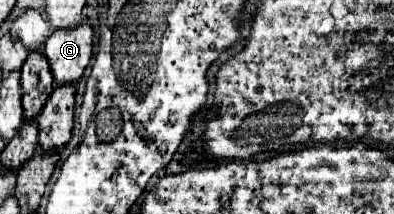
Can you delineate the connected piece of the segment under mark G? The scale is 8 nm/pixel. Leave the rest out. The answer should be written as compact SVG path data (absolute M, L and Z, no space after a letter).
M84 18L74 28L60 28L52 32L44 46L44 56L50 62L56 84L76 82L92 56L92 26Z

